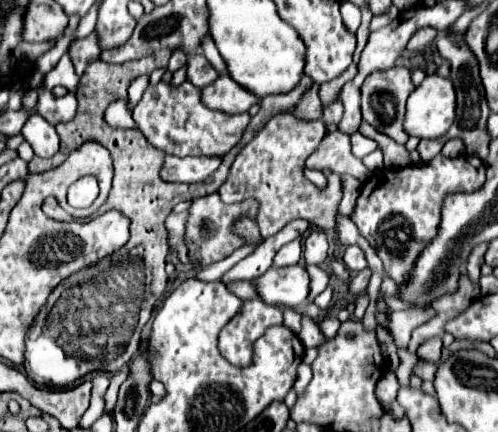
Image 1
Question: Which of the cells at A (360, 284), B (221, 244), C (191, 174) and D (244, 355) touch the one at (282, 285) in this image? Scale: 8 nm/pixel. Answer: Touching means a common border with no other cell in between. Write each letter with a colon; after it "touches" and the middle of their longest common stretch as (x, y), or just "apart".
A: apart
B: apart
C: apart
D: touches (265, 302)

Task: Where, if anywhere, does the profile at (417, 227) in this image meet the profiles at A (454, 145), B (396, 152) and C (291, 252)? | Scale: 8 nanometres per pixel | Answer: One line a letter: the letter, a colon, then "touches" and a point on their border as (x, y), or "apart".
A: touches (452, 157)
B: touches (396, 168)
C: apart

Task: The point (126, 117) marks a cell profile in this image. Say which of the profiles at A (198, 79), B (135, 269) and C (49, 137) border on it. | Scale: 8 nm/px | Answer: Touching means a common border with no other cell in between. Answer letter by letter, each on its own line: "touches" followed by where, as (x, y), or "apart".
A: apart
B: touches (109, 123)
C: apart

